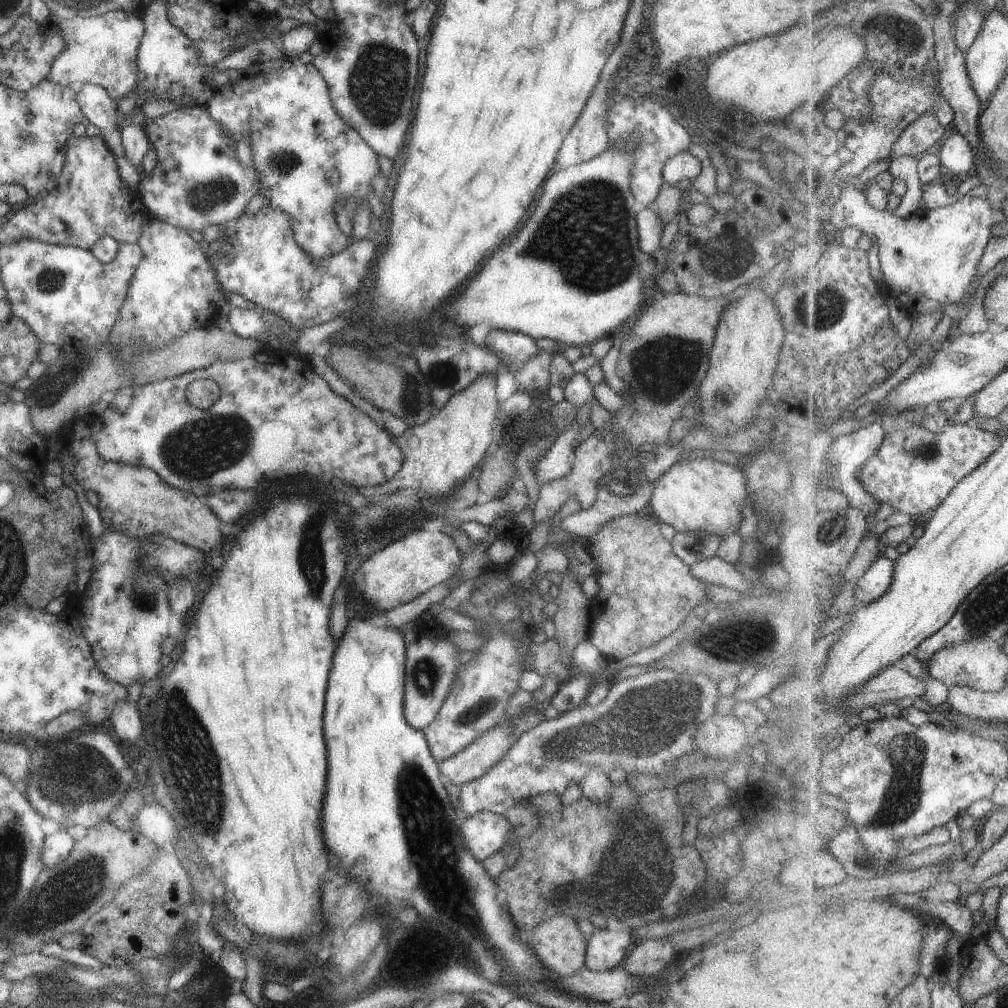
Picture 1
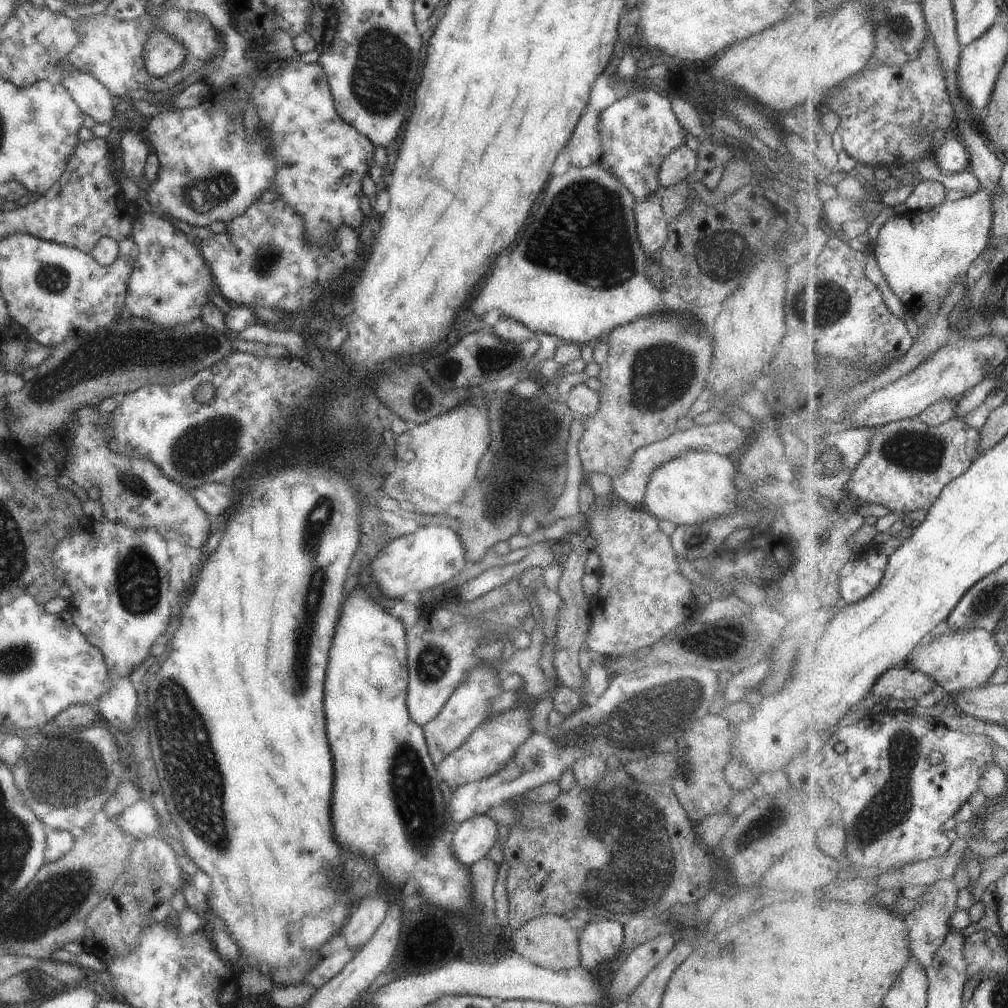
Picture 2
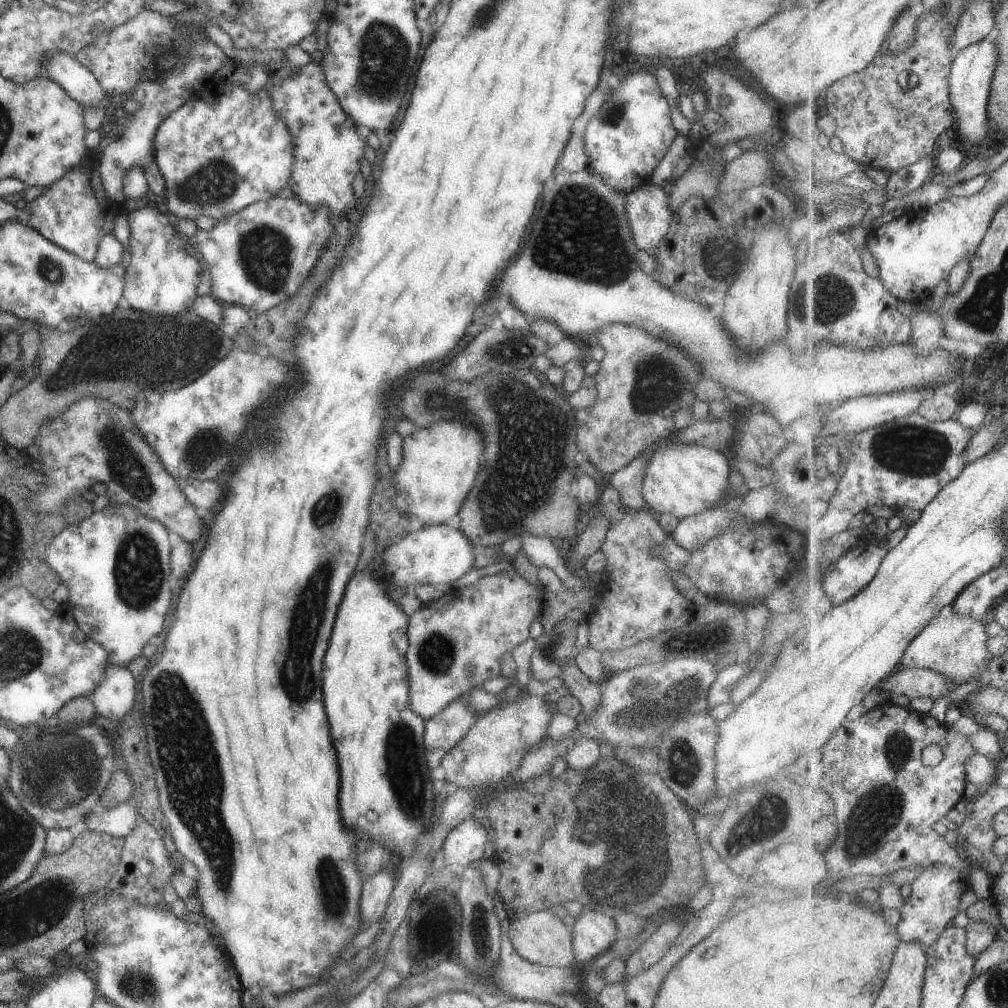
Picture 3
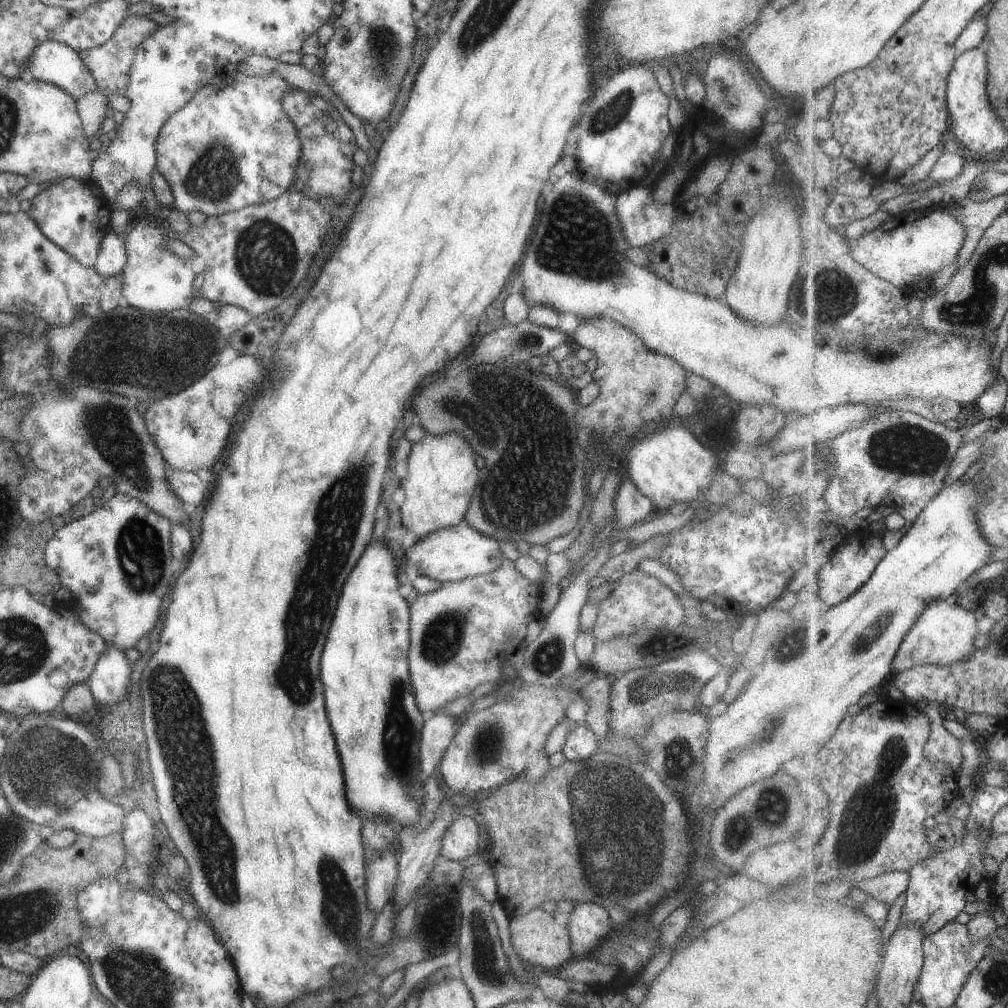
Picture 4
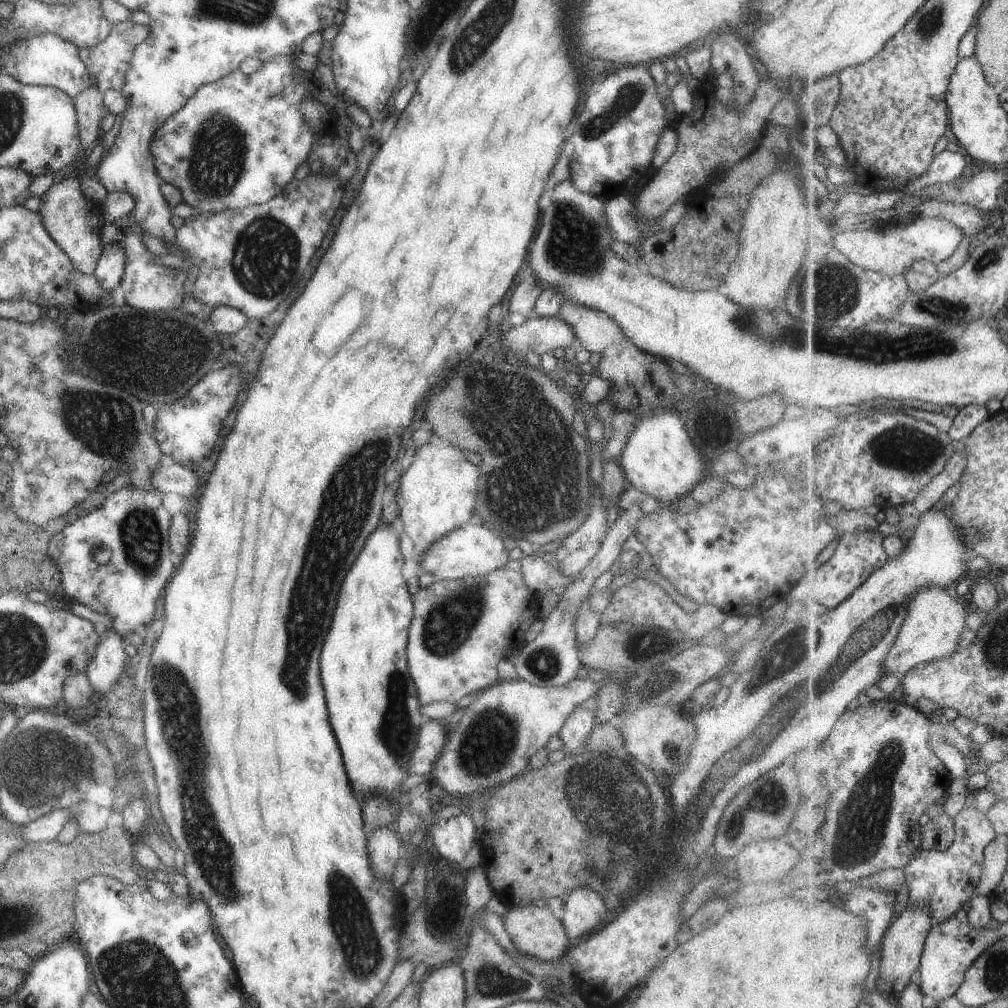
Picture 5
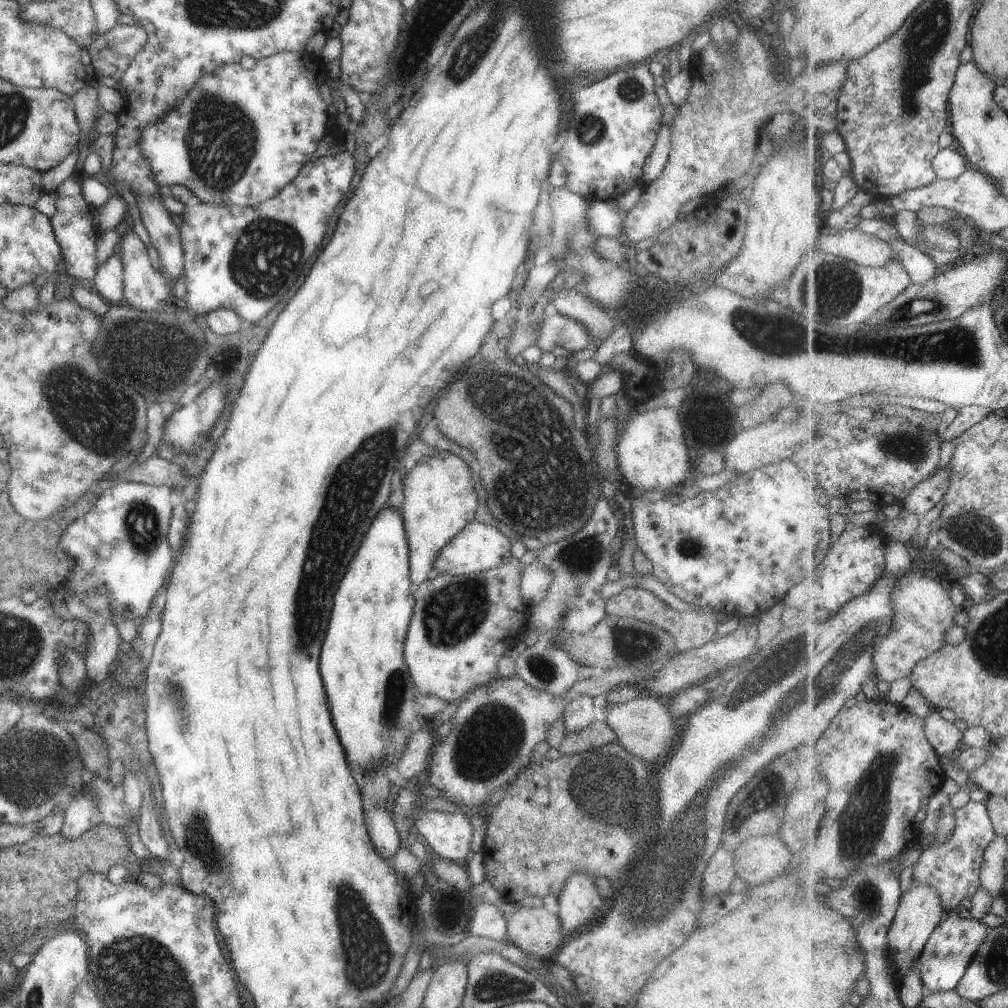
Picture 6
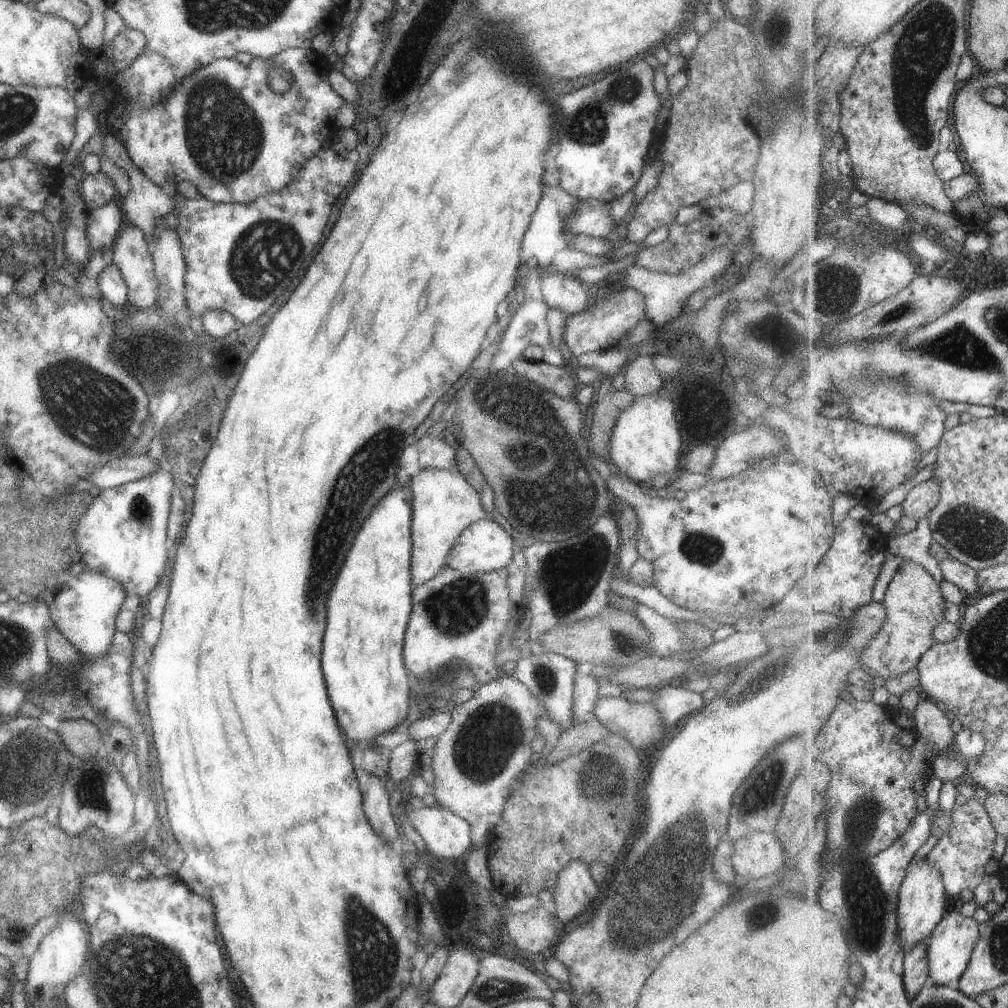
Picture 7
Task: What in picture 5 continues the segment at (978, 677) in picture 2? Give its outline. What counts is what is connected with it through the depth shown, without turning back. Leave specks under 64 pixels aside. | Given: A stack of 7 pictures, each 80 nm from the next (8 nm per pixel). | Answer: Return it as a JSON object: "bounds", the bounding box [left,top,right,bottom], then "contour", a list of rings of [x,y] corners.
{"bounds":[886,585,968,678],"contour":[[[936,585],[923,588],[915,596],[911,594],[905,622],[891,653],[887,654],[886,676],[893,674],[901,678],[919,664],[955,654],[959,650],[963,630],[967,629],[967,612],[968,609],[961,606],[961,600],[955,598],[952,591]]]}

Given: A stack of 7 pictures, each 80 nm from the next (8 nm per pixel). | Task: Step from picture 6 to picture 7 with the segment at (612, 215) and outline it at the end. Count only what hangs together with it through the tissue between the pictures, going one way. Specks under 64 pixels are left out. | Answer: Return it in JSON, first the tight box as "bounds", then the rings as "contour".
{"bounds":[561,199,615,238],"contour":[[[577,199],[573,212],[561,220],[561,234],[578,234],[597,238],[613,236],[615,222],[609,216],[609,203],[596,199]]]}

